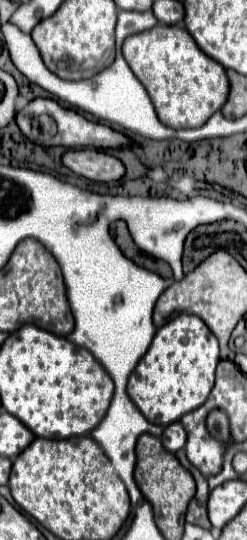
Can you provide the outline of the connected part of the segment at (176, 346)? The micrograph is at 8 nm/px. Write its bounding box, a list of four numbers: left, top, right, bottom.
[127,315,221,425]

